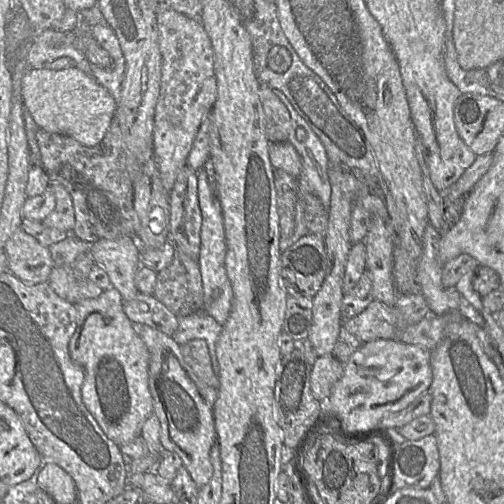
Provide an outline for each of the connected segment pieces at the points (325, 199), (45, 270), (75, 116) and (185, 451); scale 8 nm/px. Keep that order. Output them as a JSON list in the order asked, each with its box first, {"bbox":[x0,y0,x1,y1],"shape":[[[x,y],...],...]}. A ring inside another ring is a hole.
[{"bbox":[273,90,331,209],"shape":[[[278,90],[273,93],[285,104],[291,116],[291,131],[288,143],[291,143],[302,159],[302,170],[298,178],[301,191],[316,194],[325,208],[329,209],[331,185],[328,177],[329,158],[320,139],[308,124],[299,116],[286,96]],[[297,128],[305,131],[304,141],[298,141],[295,136]]]},{"bbox":[4,228,53,285],"shape":[[[18,228],[4,246],[7,271],[28,285],[43,283],[53,269],[48,247]]]},{"bbox":[20,67,117,147],"shape":[[[77,67],[62,70],[32,68],[22,79],[20,95],[25,109],[40,129],[69,136],[87,147],[102,141],[117,110],[117,102],[108,91]]]},{"bbox":[137,325,218,488],"shape":[[[147,325],[137,326],[137,332],[149,353],[148,383],[154,414],[160,425],[159,440],[162,452],[179,455],[183,466],[198,488],[201,488],[209,482],[214,472],[210,451],[217,441],[213,406],[218,397],[218,390],[198,378],[185,361],[181,352],[182,346],[172,336]]]}]

